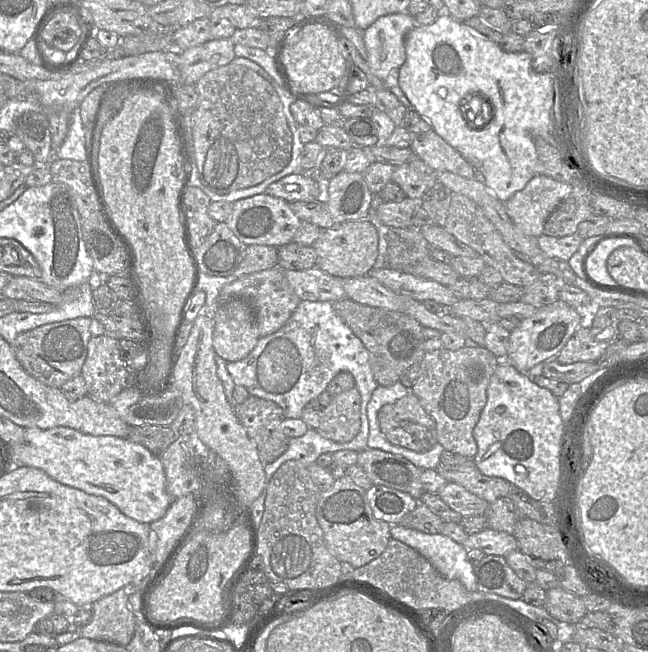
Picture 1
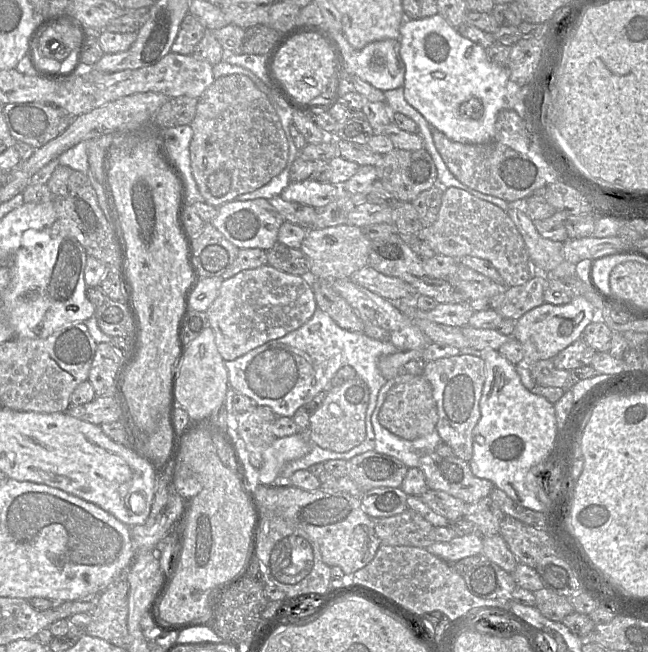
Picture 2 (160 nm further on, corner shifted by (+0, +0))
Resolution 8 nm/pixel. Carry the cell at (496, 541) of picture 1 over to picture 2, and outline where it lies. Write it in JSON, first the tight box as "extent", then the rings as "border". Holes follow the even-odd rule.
{"extent":[426,532,482,563],"border":[[[473,532],[464,536],[455,536],[448,542],[434,541],[426,549],[448,563],[455,563],[462,558],[481,554],[482,548],[482,535]]]}

